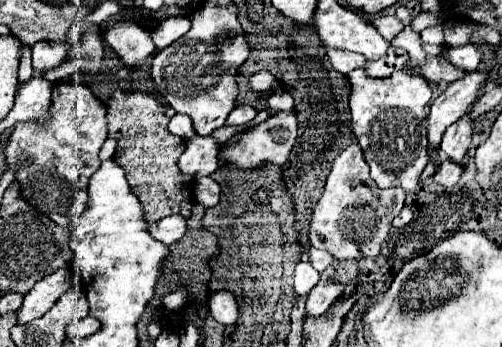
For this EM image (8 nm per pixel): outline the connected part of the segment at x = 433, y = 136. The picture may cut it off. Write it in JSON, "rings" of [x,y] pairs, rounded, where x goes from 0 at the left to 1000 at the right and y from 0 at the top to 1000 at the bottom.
{"rings":[[[936,205],[924,228],[904,233],[857,303],[853,349],[853,441],[869,435],[884,378],[912,349],[952,274],[956,245],[968,233],[968,205]]]}

